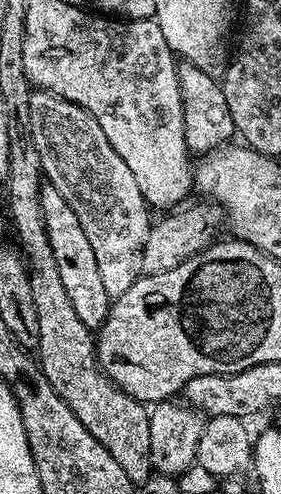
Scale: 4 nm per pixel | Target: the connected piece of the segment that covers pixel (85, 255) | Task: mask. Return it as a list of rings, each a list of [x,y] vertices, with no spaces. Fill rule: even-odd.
[[[48,181],[41,184],[41,204],[47,241],[51,241],[53,260],[57,262],[59,278],[63,280],[63,289],[67,289],[67,298],[75,309],[75,317],[79,317],[79,321],[91,329],[100,329],[109,316],[111,297],[107,289],[103,289],[103,277],[99,277],[99,265],[95,265],[95,252],[83,234],[83,225],[79,225],[75,209],[63,201],[63,193],[59,193],[59,189]]]

